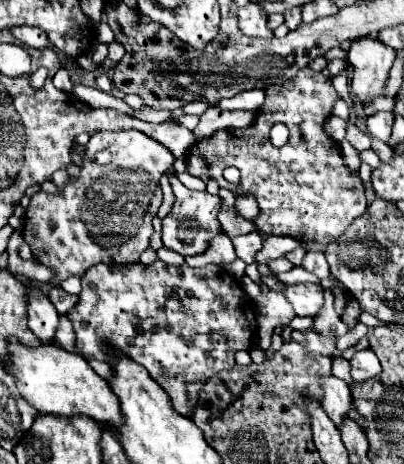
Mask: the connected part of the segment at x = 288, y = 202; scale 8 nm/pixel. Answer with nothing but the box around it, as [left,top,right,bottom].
[185,66,367,244]

